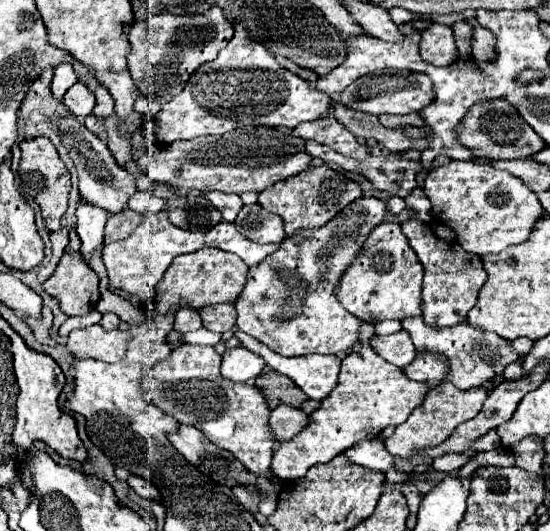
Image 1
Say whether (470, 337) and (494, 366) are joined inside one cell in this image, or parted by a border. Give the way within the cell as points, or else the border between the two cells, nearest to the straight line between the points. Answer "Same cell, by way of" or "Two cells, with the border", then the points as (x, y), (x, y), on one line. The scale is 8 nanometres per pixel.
Same cell, by way of (479, 352)

